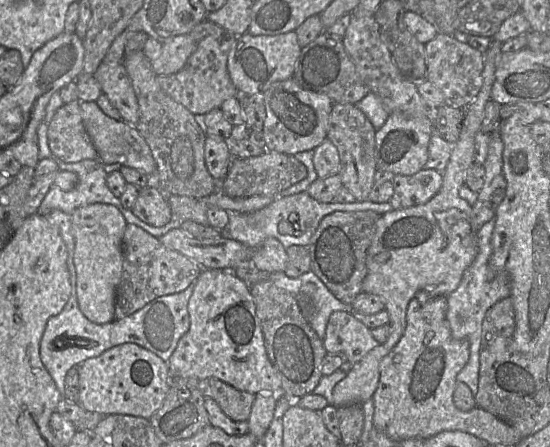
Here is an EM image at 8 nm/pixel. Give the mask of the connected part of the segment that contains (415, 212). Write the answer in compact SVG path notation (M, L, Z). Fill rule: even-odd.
M492 39L488 49L484 52L484 69L482 86L464 110L464 119L458 140L454 143L451 156L445 171L442 173L443 182L438 193L427 203L410 208L392 210L381 215L376 223L376 229L371 244L367 250L367 275L362 283L362 292L379 296L389 314L390 334L387 340L369 351L359 362L352 364L344 379L336 384L333 390L336 408L351 404L362 405L372 399L380 379L380 362L393 349L402 337L406 328L406 311L411 299L421 289L433 289L436 296L449 296L459 285L464 271L474 261L477 251L476 217L473 206L459 197L459 188L464 184L467 169L474 163L475 136L481 130L486 103L491 99L491 89L495 80L495 71L502 54L502 43Z

